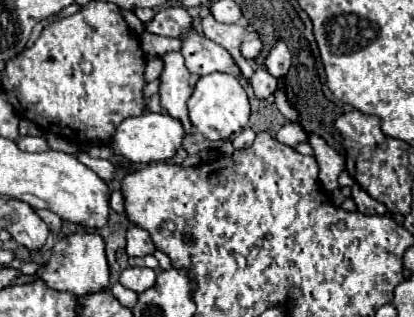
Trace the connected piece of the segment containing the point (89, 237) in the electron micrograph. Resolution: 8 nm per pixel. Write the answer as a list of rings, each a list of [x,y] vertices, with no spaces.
[[[75,233],[71,237],[59,239],[53,247],[49,263],[37,271],[37,277],[43,279],[51,289],[75,293],[77,297],[85,297],[89,293],[107,289],[109,265],[107,265],[107,257],[105,257],[103,239],[97,233]]]

